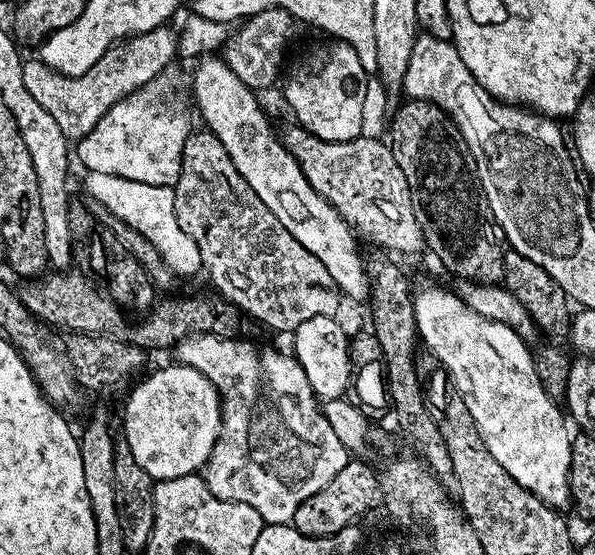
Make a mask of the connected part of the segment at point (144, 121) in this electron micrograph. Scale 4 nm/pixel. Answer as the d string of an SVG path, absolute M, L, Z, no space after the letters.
M164 80L150 82L136 90L134 94L128 94L113 108L109 108L107 114L97 120L97 124L83 138L78 139L79 162L84 166L84 171L105 172L109 176L121 176L125 180L137 180L141 184L153 184L154 186L174 187L181 176L181 160L185 140L189 133L187 118L179 111L175 103L175 90Z

